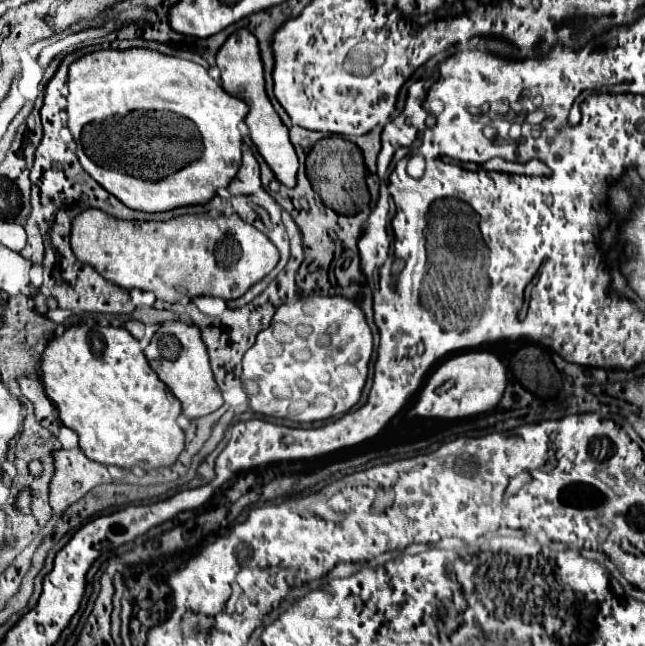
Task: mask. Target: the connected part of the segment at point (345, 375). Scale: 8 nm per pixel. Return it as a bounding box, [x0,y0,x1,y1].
[241,295,373,423]

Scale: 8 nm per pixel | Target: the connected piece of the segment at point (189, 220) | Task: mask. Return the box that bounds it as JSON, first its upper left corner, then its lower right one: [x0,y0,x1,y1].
[71,209,279,303]

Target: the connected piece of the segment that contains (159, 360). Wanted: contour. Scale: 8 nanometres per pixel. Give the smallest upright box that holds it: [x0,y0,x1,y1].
[145,321,223,419]

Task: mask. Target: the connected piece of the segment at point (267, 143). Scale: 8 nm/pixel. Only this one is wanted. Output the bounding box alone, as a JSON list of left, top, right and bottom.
[217,29,299,187]

